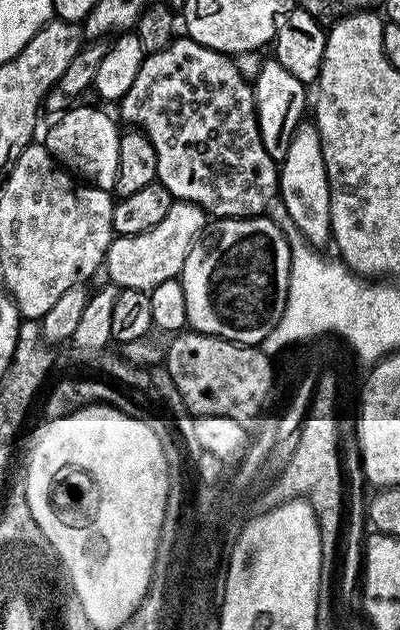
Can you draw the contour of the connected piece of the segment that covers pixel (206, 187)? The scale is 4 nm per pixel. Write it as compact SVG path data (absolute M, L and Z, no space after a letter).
M186 36L176 37L172 42L164 50L158 50L157 52L153 52L152 54L147 54L144 57L143 63L141 64L141 72L137 72L137 80L133 80L133 88L129 88L129 92L125 92L125 96L120 99L118 108L121 114L120 119L124 122L127 122L126 125L141 128L143 133L149 136L149 140L153 144L153 148L157 152L157 172L159 173L158 182L160 182L167 191L172 196L172 199L181 201L181 202L191 202L194 206L200 206L203 211L215 220L222 220L225 218L258 218L260 215L266 211L267 207L271 205L272 202L276 201L277 198L277 183L279 180L279 172L277 169L277 164L272 158L269 156L269 152L265 152L265 144L261 144L261 132L259 131L259 125L257 124L257 116L255 115L255 92L250 81L247 82L243 79L243 74L238 70L237 67L234 66L232 59L228 57L226 54L222 54L221 52L217 52L213 48L205 48L201 44L197 44L192 38L188 38Z

